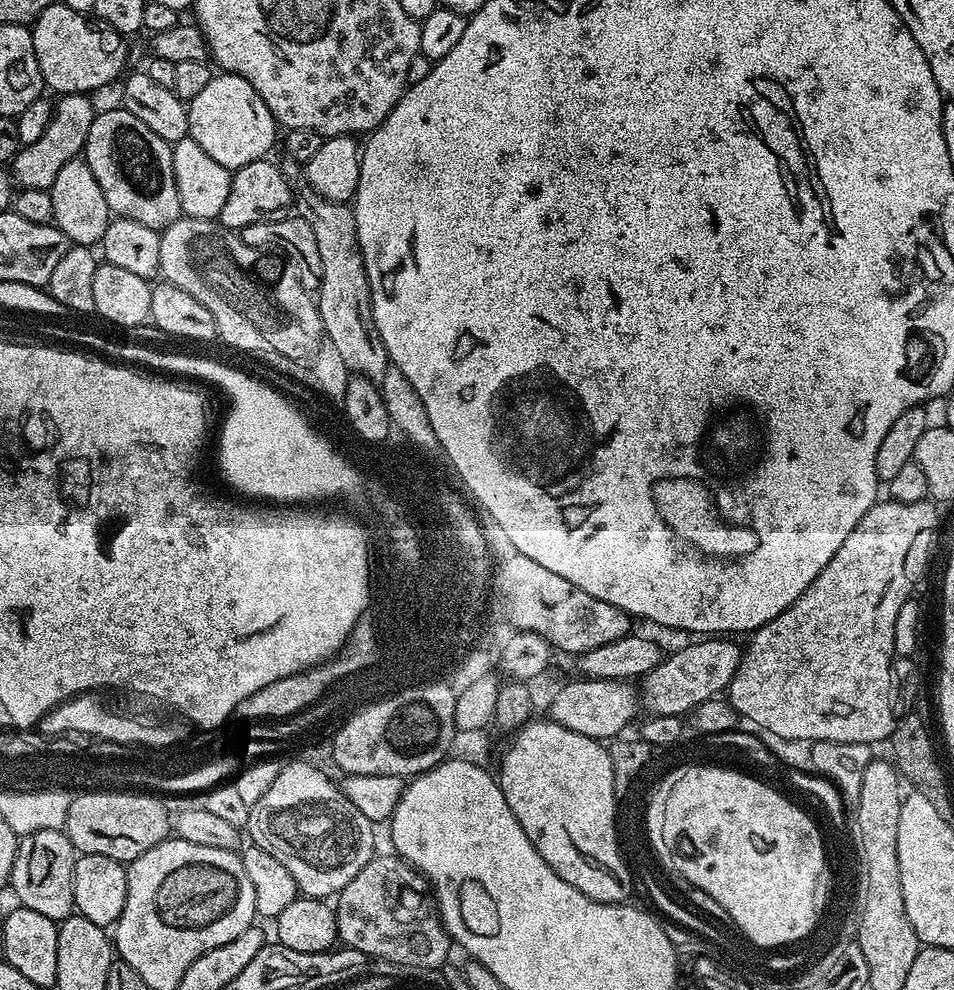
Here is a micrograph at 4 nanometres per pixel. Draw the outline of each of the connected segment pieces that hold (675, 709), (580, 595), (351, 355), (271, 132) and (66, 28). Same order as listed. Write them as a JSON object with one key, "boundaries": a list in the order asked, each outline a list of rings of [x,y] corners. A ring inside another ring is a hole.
{"boundaries":[[[[704,638],[701,644],[688,644],[677,652],[672,652],[663,657],[656,668],[650,670],[644,677],[638,688],[639,703],[645,713],[653,716],[678,716],[687,717],[692,709],[697,708],[702,702],[719,697],[728,687],[728,683],[734,678],[734,674],[740,665],[742,648],[735,644],[732,638]]],[[[510,552],[497,563],[492,574],[492,588],[516,624],[536,628],[537,634],[544,632],[543,638],[553,639],[551,647],[570,656],[610,644],[632,630],[632,618],[627,612],[587,594],[586,590],[517,552]]],[[[314,189],[300,192],[300,196],[304,196],[304,220],[310,222],[310,230],[314,230],[318,255],[322,258],[318,307],[324,336],[338,350],[349,373],[379,382],[386,374],[390,361],[374,322],[370,282],[366,278],[366,266],[358,246],[356,213],[348,204],[322,198]]],[[[216,74],[212,80],[198,93],[198,98],[194,98],[188,104],[188,134],[214,162],[226,166],[230,170],[235,170],[246,166],[255,160],[265,159],[269,155],[272,143],[278,140],[278,125],[270,114],[266,102],[254,90],[254,86],[242,76],[231,74]]],[[[62,2],[42,10],[30,31],[42,78],[45,85],[49,89],[52,87],[56,94],[96,94],[99,88],[114,83],[116,79],[117,83],[125,71],[124,59],[128,56],[124,49],[125,37],[91,16],[67,8]]]]}

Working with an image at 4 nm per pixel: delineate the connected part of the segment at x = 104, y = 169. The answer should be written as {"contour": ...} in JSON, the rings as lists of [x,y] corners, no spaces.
{"contour":[[[123,106],[97,111],[82,158],[90,166],[94,178],[98,178],[98,186],[102,186],[102,198],[106,198],[109,213],[157,230],[166,229],[180,219],[172,145],[158,138],[146,122],[134,118]]]}

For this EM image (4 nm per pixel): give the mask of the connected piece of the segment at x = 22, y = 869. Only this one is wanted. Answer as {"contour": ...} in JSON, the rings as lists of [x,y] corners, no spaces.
{"contour":[[[59,828],[38,830],[31,832],[29,836],[19,837],[10,881],[10,892],[20,899],[17,900],[19,907],[29,908],[57,922],[73,915],[76,906],[74,866],[77,855],[68,833]]]}

